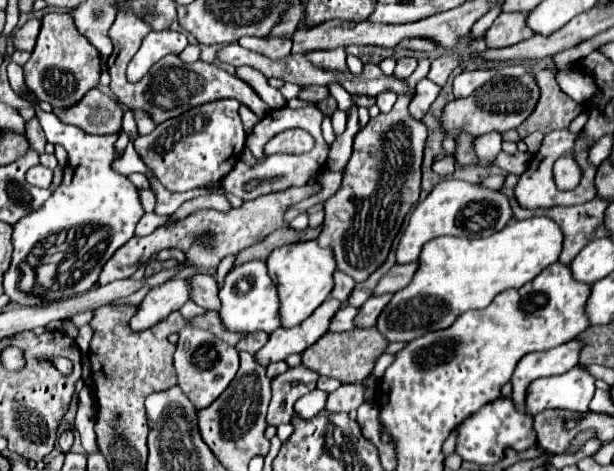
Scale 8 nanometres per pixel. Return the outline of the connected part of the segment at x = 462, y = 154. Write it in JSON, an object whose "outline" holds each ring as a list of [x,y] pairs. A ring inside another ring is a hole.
{"outline":[[[462,134],[460,138],[458,138],[458,150],[456,150],[456,160],[460,162],[460,164],[476,164],[476,156],[474,156],[474,152],[472,152],[472,138],[470,136],[466,136],[466,134]]]}

